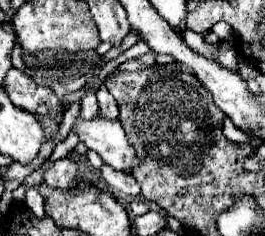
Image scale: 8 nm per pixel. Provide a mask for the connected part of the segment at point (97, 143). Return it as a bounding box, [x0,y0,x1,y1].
[73,119,141,173]

